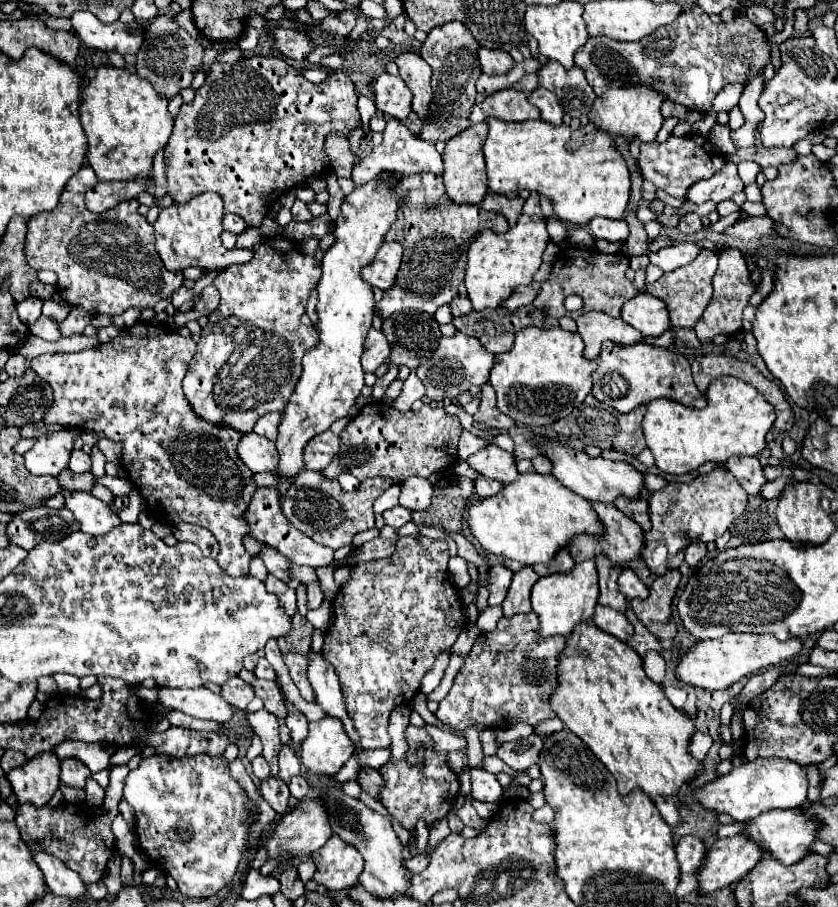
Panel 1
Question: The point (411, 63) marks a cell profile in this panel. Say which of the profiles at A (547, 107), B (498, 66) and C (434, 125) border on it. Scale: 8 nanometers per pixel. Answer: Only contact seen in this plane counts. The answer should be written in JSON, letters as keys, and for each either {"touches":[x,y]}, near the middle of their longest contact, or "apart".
{"A":"apart","B":"apart","C":{"touches":[430,82]}}

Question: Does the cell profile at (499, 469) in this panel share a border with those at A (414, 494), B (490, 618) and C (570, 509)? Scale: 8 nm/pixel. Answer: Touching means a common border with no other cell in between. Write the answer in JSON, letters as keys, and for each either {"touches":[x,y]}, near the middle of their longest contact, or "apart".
{"A":"apart","B":"apart","C":{"touches":[511,481]}}

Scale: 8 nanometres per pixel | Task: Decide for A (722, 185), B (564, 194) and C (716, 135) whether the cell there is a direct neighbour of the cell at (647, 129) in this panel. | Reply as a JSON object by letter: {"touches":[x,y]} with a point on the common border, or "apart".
{"A":"apart","B":{"touches":[601,129]},"C":"apart"}

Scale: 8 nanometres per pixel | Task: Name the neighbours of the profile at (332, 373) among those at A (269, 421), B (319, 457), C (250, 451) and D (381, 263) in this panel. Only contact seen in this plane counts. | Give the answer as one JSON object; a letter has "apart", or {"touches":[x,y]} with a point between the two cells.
{"A":{"touches":[277,426]},"B":{"touches":[307,442]},"C":{"touches":[277,456]},"D":{"touches":[367,265]}}

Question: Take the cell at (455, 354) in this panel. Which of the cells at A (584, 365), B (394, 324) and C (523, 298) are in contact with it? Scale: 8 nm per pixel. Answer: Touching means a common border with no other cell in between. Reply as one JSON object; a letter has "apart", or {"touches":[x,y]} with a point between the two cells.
{"A":{"touches":[491,369]},"B":{"touches":[430,355]},"C":"apart"}

